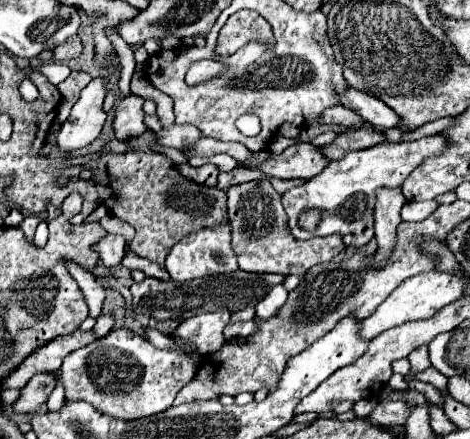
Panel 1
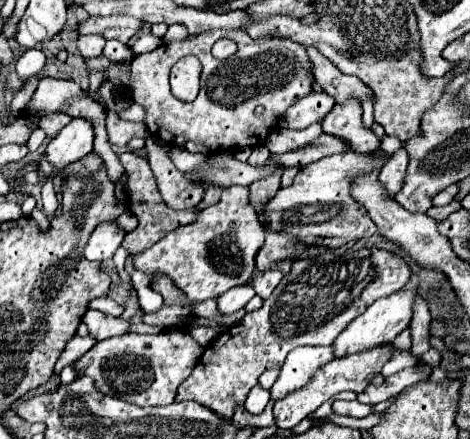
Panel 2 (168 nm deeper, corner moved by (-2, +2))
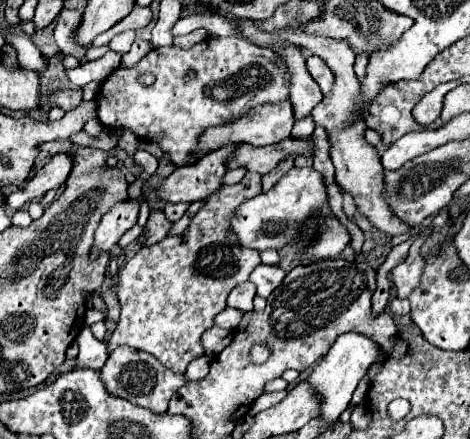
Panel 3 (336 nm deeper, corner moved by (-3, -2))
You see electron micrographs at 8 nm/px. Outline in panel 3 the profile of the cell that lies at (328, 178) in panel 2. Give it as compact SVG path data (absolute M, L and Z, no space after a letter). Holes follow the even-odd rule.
M290 169L270 191L258 193L256 197L244 201L236 207L234 215L230 215L230 231L238 237L238 243L248 249L264 251L264 249L280 249L292 237L298 237L298 229L302 227L304 219L316 213L328 195L324 189L322 175L314 169Z

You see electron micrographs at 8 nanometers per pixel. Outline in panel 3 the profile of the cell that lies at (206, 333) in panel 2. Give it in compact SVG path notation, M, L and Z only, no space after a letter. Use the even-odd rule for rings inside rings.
M212 327L212 329L208 329L204 333L202 343L204 343L206 355L208 357L216 357L218 353L222 353L232 343L232 333L224 331L222 327Z

